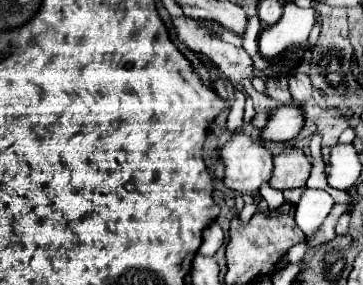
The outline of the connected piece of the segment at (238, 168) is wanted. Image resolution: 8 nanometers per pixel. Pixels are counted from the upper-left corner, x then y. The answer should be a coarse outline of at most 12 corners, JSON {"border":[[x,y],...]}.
{"border":[[245,134],[221,148],[223,182],[257,198],[273,154]]}

